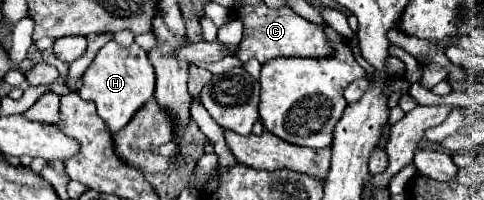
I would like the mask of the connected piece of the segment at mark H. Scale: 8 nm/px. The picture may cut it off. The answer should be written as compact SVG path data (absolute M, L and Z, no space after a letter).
M111 40L100 48L96 58L84 72L84 88L80 90L80 96L96 104L98 116L106 122L110 134L116 134L130 122L130 118L134 118L140 108L144 108L152 100L154 84L156 76L146 52L138 44L132 44L130 48L120 48Z

